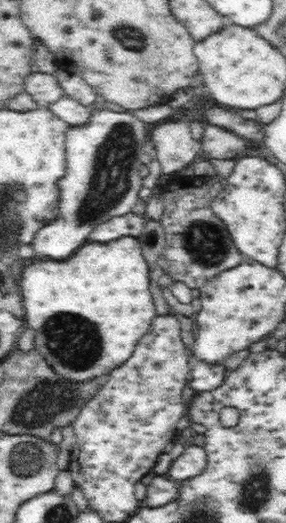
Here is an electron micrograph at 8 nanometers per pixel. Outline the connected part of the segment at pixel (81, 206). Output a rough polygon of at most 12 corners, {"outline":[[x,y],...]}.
{"outline":[[98,109],[65,142],[60,218],[36,258],[68,260],[138,202],[144,123]]}

